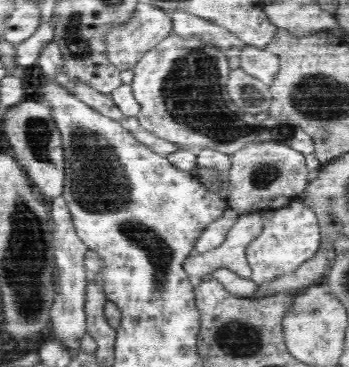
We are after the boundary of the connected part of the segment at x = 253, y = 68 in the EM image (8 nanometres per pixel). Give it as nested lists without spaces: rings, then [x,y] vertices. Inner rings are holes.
[[[246,45],[241,54],[241,68],[249,72],[249,76],[255,76],[263,84],[271,86],[271,82],[276,80],[279,72],[279,59],[276,54],[267,52],[267,49],[259,50],[256,46]]]

